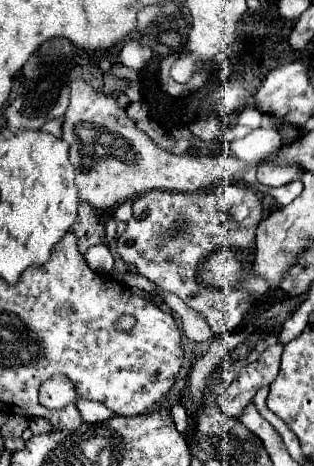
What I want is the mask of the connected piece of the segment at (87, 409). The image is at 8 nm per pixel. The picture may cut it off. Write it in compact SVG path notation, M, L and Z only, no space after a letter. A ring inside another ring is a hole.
M78 400L78 402L76 402L76 408L78 408L78 412L80 412L82 420L84 420L84 422L88 422L88 424L104 422L104 420L108 420L108 418L112 418L112 416L114 416L114 412L112 412L110 408L106 408L104 404L100 404L100 402Z

